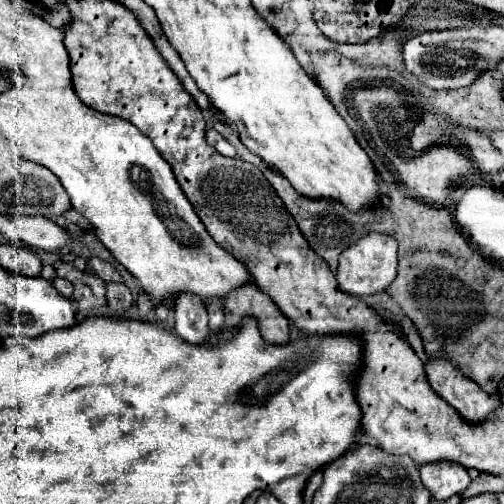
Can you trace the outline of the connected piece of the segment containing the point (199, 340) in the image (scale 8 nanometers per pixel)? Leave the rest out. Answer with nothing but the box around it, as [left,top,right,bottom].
[176,296,210,346]

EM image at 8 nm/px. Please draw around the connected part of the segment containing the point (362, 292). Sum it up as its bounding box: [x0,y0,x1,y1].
[336,234,396,296]

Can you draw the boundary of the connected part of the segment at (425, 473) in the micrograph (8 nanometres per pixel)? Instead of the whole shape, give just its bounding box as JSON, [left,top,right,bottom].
[420,462,472,500]

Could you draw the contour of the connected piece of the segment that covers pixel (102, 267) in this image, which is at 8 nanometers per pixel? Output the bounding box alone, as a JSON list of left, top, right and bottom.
[88,258,122,282]

